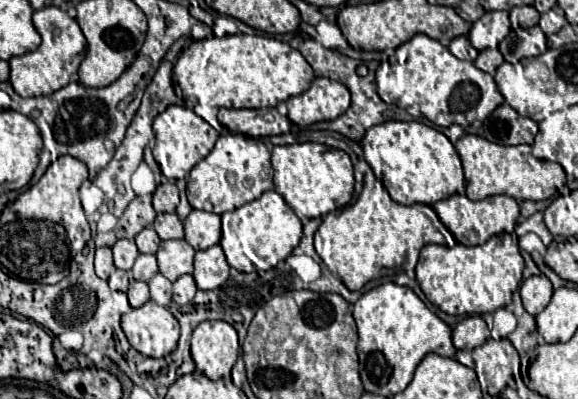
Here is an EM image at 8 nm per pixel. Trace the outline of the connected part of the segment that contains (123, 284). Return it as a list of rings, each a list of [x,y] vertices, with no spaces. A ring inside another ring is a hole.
[[[115,269],[109,277],[109,287],[113,291],[127,291],[127,283],[129,283],[129,271],[123,271],[123,269]]]

